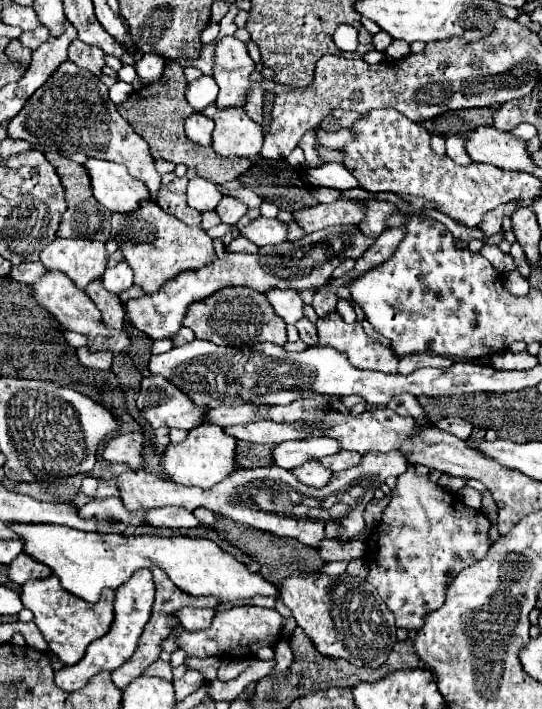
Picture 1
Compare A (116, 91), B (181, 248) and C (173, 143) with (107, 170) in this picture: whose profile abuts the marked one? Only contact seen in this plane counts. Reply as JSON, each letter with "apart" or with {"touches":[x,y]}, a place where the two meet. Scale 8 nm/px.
{"A":"apart","B":{"touches":[131,211]},"C":"apart"}

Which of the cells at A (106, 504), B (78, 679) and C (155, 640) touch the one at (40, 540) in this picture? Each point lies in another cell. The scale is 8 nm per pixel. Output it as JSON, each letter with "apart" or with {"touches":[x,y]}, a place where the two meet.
{"A":{"touches":[109,533]},"B":{"touches":[131,576]},"C":{"touches":[180,588]}}

